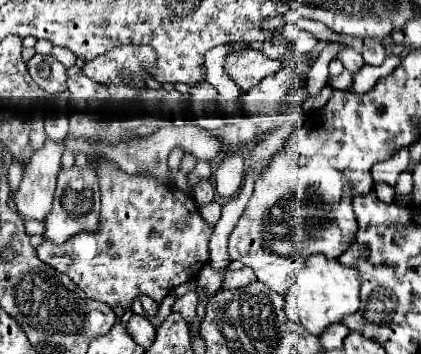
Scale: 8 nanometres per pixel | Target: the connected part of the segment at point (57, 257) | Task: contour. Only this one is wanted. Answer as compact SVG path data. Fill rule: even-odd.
M106 161L96 165L96 175L101 191L100 229L96 233L80 231L62 245L44 241L36 249L38 259L68 275L90 299L102 301L110 307L120 305L126 311L140 295L148 295L156 305L160 305L174 287L196 279L200 269L208 263L208 239L212 227L200 217L194 197L170 187L168 183L150 175L126 175Z

